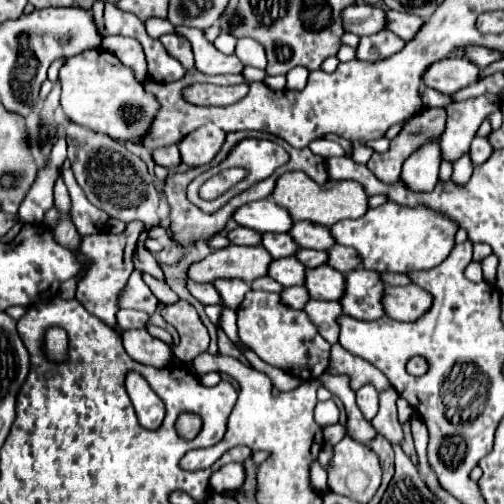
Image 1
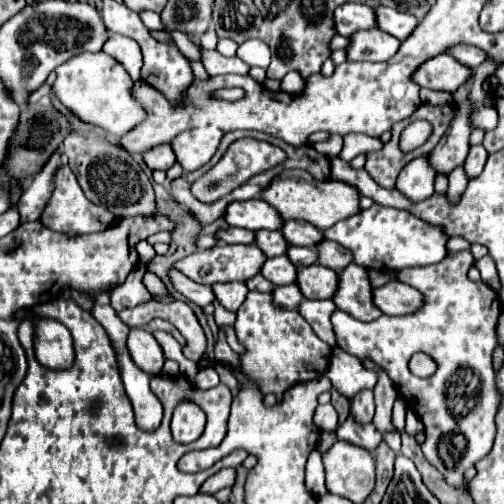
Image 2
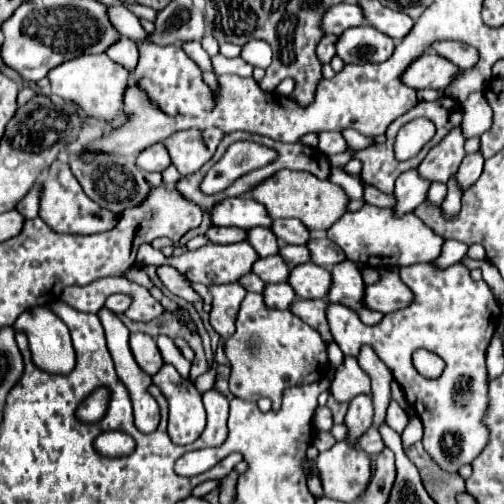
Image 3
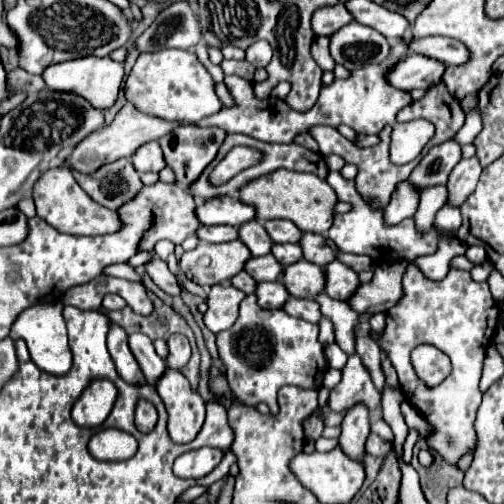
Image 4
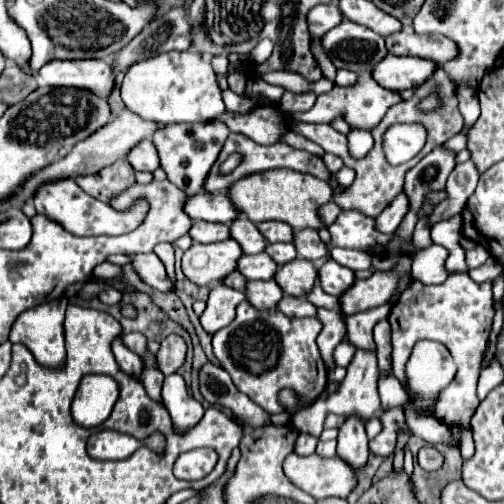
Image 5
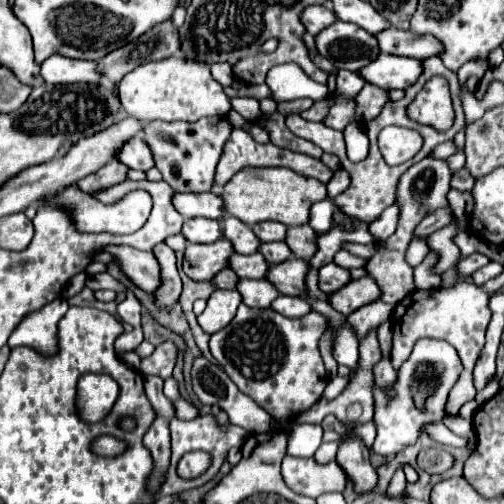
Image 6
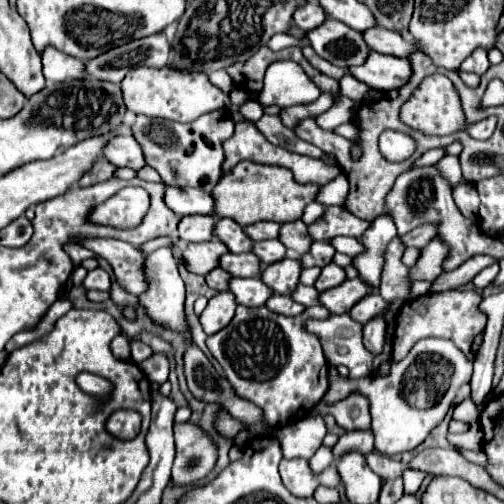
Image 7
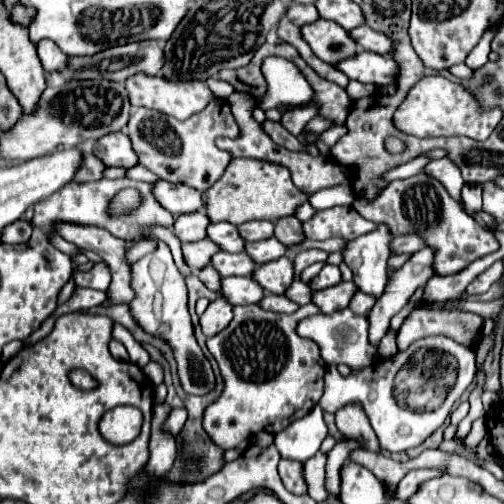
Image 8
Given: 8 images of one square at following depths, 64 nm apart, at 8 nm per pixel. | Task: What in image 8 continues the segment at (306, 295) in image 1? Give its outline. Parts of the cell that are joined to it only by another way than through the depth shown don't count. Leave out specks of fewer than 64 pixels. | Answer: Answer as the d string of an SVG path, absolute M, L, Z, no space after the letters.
M230 276L222 280L222 294L230 304L258 304L264 298L264 288L254 278Z

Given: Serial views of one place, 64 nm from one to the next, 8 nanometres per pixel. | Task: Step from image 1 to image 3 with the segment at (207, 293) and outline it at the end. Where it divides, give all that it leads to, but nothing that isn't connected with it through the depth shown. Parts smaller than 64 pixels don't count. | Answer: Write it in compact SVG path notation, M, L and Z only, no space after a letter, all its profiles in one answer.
M162 264L162 266L158 266L158 276L172 294L176 294L176 296L180 296L188 302L200 302L202 300L198 296L198 292L190 286L190 282L176 268L172 268L168 264Z

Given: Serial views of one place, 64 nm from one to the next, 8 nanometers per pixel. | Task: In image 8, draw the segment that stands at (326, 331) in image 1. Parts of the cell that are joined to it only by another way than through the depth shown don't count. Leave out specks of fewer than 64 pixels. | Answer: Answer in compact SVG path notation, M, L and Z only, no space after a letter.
M266 292L266 296L264 296L264 300L260 302L260 306L262 306L264 310L282 312L282 314L292 314L292 312L296 312L296 310L300 308L298 304L294 304L294 302L292 302L292 300L288 300L286 296L270 294L270 292Z

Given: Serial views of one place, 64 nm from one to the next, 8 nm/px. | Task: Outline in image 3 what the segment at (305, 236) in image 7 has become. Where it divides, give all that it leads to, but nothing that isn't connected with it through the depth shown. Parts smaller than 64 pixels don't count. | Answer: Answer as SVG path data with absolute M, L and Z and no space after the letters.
M314 236L308 242L308 250L312 252L312 262L318 266L324 266L324 268L332 268L346 260L346 254L336 244L332 244L332 240L328 240L324 236L322 238Z

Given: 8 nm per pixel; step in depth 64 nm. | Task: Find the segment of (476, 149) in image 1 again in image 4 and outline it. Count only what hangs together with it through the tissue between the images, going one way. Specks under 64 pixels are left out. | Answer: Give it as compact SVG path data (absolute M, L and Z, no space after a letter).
M476 156L460 160L448 180L448 192L450 192L448 200L452 200L452 204L462 204L468 198L468 194L474 192L480 172L482 172L482 166Z

